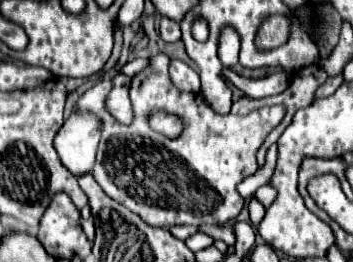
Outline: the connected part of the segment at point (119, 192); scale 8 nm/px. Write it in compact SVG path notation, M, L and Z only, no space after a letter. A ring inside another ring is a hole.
M159 53L151 57L151 65L133 77L131 81L131 101L135 109L133 125L125 127L117 121L103 123L103 137L97 151L97 163L93 167L93 177L101 185L101 189L121 205L135 211L145 223L153 227L173 227L173 225L223 225L233 221L241 209L245 199L237 191L237 183L245 177L253 175L259 165L255 155L263 145L265 137L281 123L285 111L279 105L263 107L251 111L247 115L219 115L205 105L199 93L183 93L173 87L169 77L169 57ZM151 111L165 111L177 115L185 121L185 129L179 137L169 139L153 129L149 129L149 113Z

